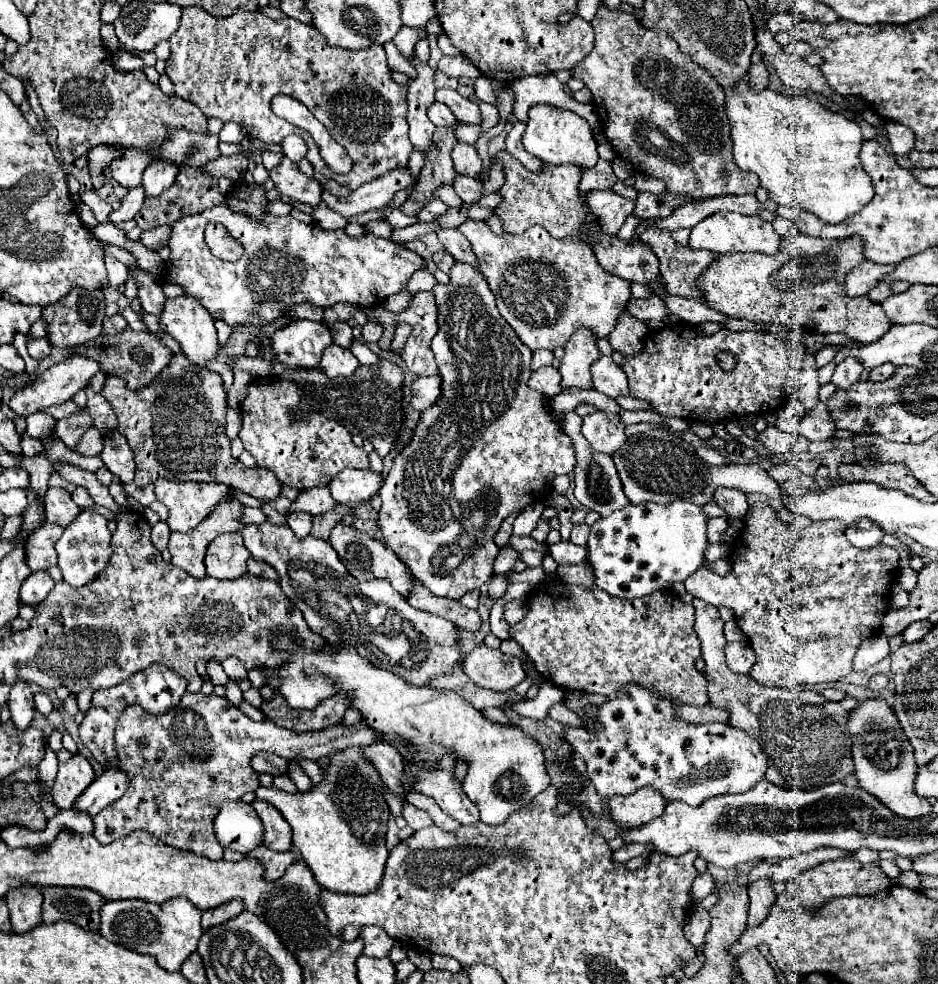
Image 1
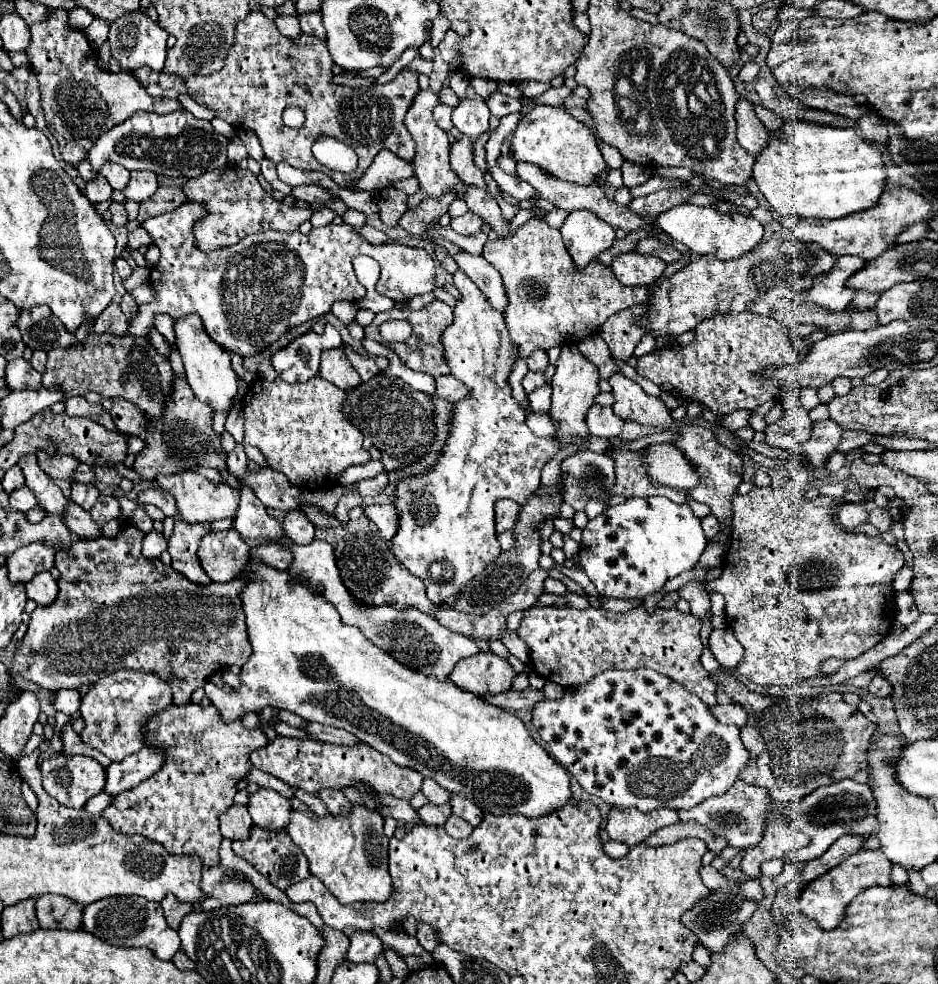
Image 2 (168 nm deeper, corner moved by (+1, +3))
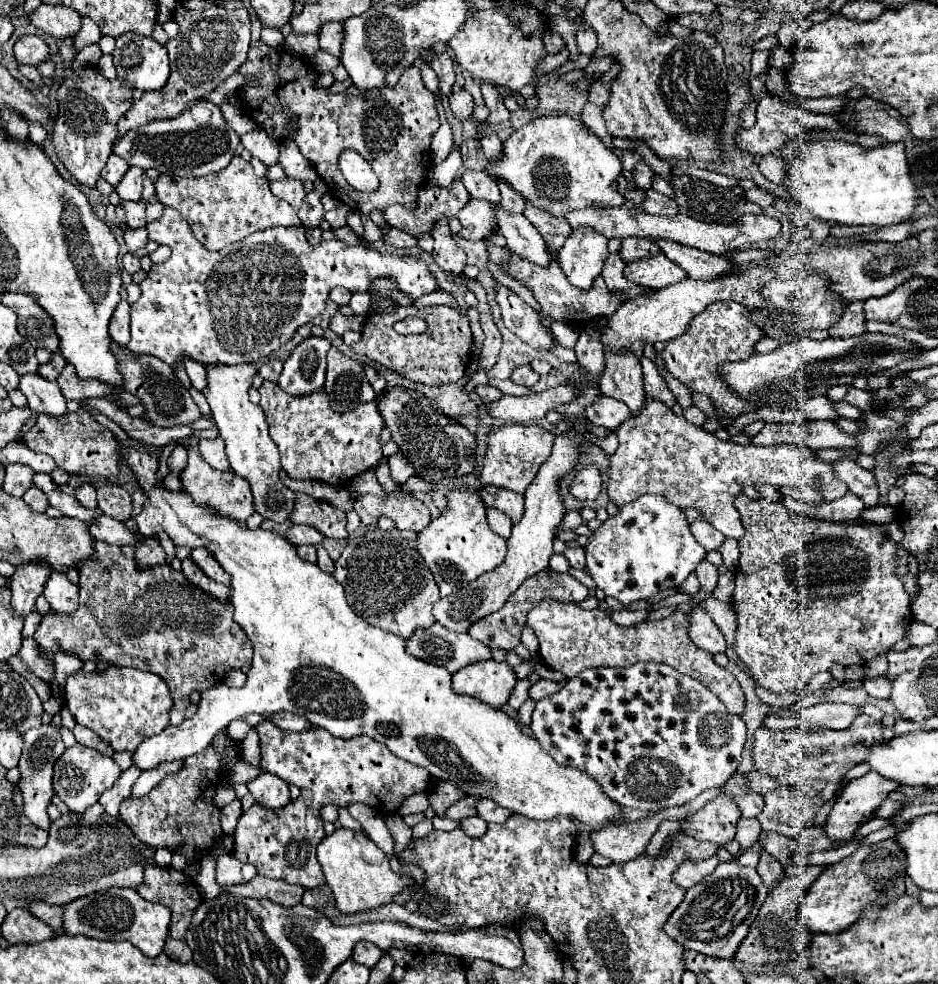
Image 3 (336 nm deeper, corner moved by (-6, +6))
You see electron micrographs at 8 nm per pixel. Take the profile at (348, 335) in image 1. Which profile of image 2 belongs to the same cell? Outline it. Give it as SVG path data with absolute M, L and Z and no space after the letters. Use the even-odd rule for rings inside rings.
M344 345L344 351L346 351L346 357L350 359L350 363L360 373L362 379L372 379L378 373L378 367L376 367L376 363L370 357L364 357L364 355L356 353L350 345Z

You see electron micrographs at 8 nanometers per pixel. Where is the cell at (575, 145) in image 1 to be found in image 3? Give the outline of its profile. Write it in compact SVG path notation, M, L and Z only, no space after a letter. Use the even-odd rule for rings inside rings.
M541 116L515 130L503 142L501 156L489 160L485 174L507 182L527 202L551 216L565 218L569 210L583 210L593 204L607 208L625 204L623 194L611 188L623 176L617 154L589 132L583 122L569 116Z

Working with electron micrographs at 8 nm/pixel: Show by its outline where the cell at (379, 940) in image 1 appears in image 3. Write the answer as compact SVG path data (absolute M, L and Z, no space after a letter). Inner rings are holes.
M357 942L357 946L355 946L353 952L351 952L351 958L353 958L355 962L367 966L367 968L373 968L373 966L379 962L381 956L383 956L381 948L371 946L369 942Z

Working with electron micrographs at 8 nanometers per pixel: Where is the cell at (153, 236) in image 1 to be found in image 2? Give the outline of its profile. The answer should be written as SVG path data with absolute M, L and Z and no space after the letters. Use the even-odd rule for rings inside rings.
M142 225L134 231L128 233L128 245L134 247L134 249L140 249L140 247L148 247L152 241L150 241L150 235L146 233L146 229L142 229Z

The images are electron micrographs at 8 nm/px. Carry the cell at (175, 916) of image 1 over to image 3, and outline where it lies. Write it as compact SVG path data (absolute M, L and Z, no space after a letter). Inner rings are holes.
M113 888L63 906L63 932L83 934L97 940L127 940L137 946L145 956L155 958L163 952L165 938L169 934L169 908L143 900L133 888Z

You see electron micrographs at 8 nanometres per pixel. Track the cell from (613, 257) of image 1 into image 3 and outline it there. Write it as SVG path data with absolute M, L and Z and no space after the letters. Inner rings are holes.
M657 254L629 262L625 266L625 278L633 284L661 290L665 286L671 286L687 278L687 272L681 266L677 266L673 260L669 260L665 254Z

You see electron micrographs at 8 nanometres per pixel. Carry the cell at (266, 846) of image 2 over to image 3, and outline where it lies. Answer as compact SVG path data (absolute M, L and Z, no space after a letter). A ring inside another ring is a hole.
M259 722L255 730L261 738L261 770L277 774L279 778L287 782L295 782L295 786L299 786L301 790L301 796L278 810L268 810L254 804L241 814L239 824L235 828L237 832L237 846L233 850L235 858L239 858L241 862L251 862L257 868L257 872L267 878L279 878L303 888L315 888L325 882L325 876L321 872L321 866L315 854L321 838L325 838L323 818L321 818L323 806L337 804L341 808L347 808L353 802L363 802L379 814L391 814L399 810L405 798L409 798L411 794L423 792L429 784L431 774L425 768L397 758L395 754L389 752L387 746L381 746L381 742L375 742L373 738L367 738L367 736L343 740L343 738L335 738L325 728L313 726L313 730L291 732L291 730L279 730L271 722Z

